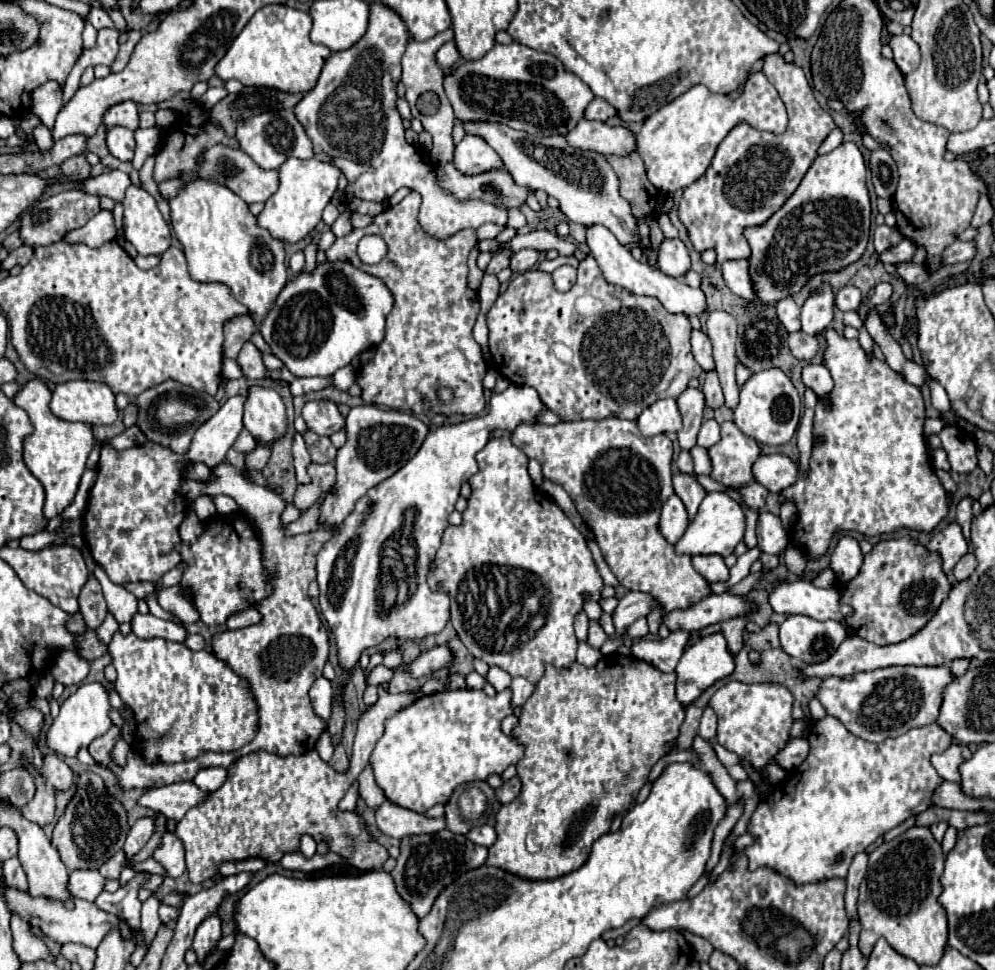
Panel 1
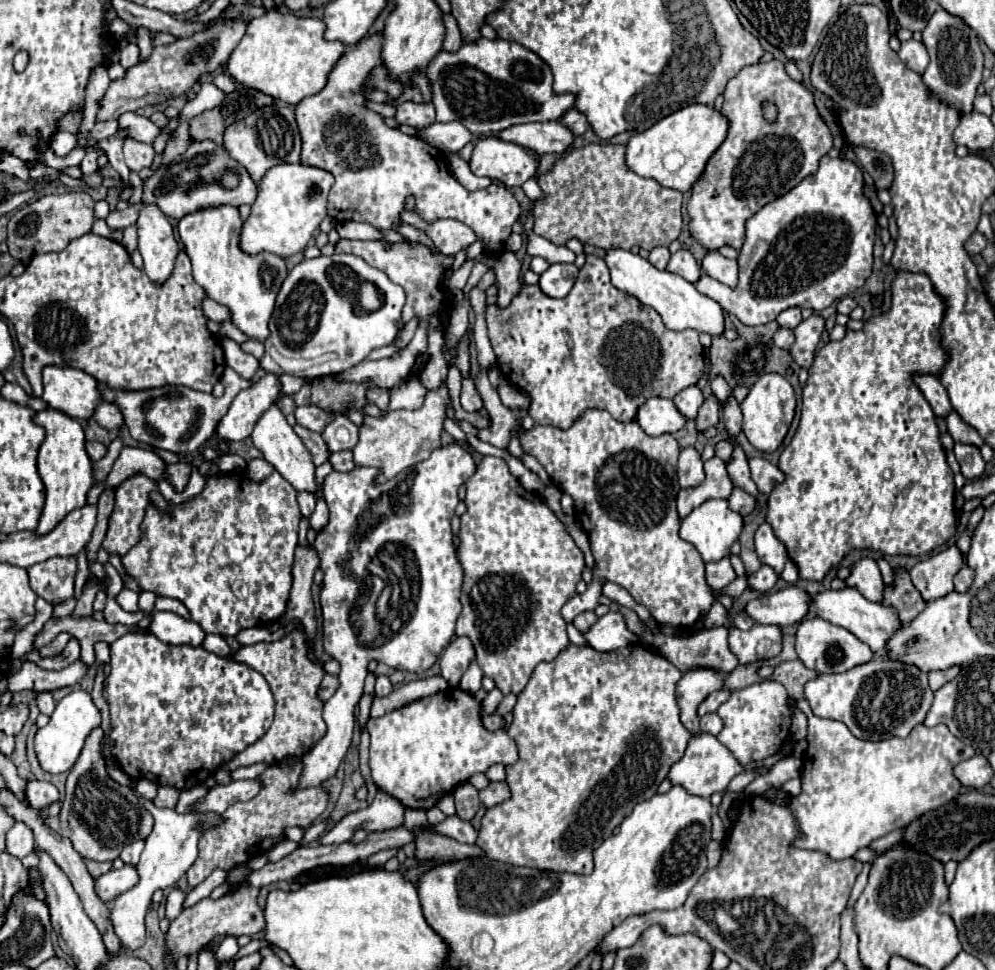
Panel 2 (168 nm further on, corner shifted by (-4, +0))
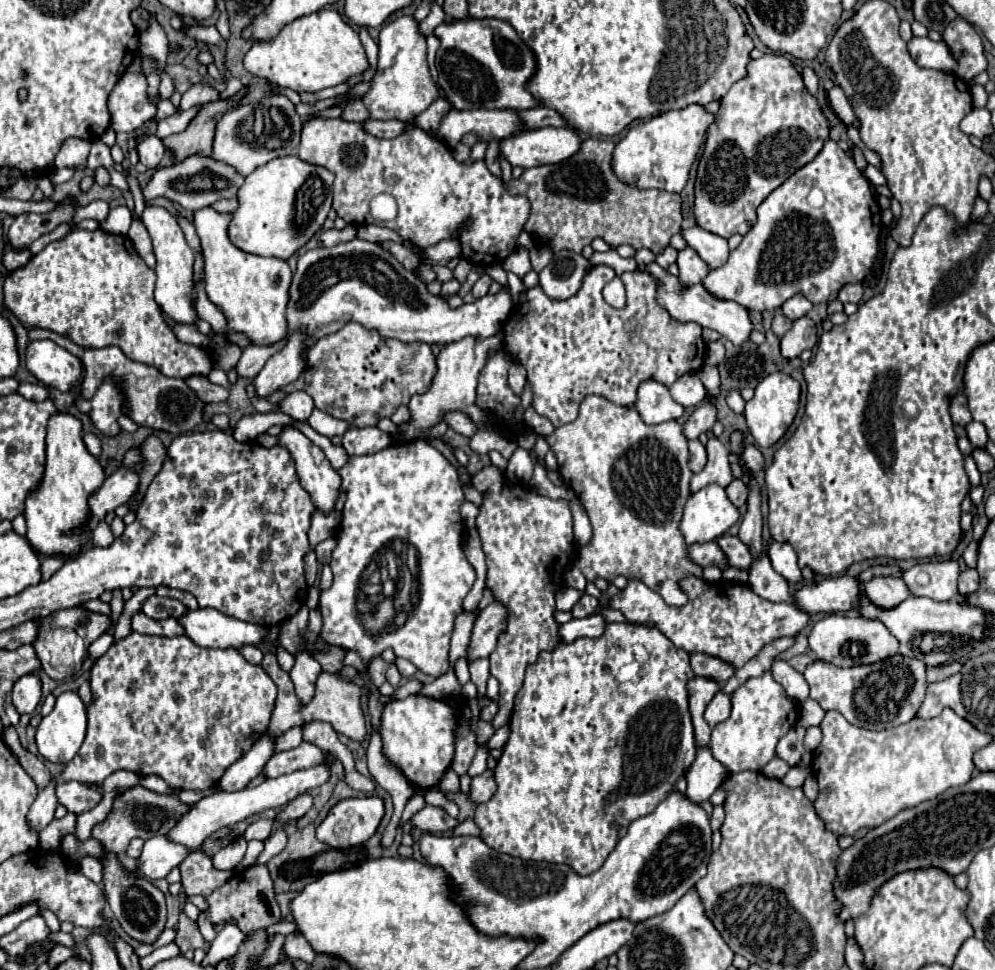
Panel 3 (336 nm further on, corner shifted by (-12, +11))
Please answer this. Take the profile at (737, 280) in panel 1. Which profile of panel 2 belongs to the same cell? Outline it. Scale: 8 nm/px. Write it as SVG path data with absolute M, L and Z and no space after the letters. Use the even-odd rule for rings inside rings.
M709 251L703 259L703 271L727 287L737 287L739 263L737 259L727 259L719 251Z

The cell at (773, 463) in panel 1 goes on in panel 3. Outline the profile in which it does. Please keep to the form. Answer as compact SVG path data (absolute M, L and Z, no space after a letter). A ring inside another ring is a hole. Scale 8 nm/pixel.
M747 444L741 452L741 460L745 462L745 466L749 468L749 472L759 472L763 468L763 454L759 452L759 448Z

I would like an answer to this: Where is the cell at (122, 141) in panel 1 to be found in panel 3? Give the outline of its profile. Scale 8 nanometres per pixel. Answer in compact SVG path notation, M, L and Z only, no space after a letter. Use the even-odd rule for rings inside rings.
M147 136L141 144L139 144L139 160L149 168L155 170L165 154L165 148L161 144L161 140L157 136Z

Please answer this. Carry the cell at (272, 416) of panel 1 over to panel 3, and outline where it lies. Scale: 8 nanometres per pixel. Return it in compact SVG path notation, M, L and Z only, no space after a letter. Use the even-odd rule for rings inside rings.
M291 426L279 434L279 444L289 448L297 464L301 486L309 492L317 510L329 514L335 508L341 486L341 478L333 470L331 462L325 458L321 448Z

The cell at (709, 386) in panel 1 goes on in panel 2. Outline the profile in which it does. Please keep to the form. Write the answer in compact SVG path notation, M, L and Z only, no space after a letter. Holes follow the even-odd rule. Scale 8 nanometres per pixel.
M715 395L707 397L705 403L699 409L699 417L695 419L697 429L705 431L707 427L715 427L717 421L719 421L719 409L721 409L721 401Z

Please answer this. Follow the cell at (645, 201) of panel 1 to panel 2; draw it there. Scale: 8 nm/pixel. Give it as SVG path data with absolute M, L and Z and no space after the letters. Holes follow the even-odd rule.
M591 143L579 149L571 149L571 153L557 161L549 173L539 179L539 185L545 193L543 201L535 203L533 209L533 231L555 245L565 245L567 239L575 237L583 243L609 249L609 247L641 247L641 249L655 249L659 245L669 245L679 237L681 231L681 193L679 191L661 187L655 179L639 177L631 171L625 163L625 145L611 145L611 143Z

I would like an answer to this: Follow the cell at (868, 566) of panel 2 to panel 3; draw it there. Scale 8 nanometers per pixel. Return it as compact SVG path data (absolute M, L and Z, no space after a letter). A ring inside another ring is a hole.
M873 578L865 584L865 592L867 598L883 610L891 610L911 596L901 578Z

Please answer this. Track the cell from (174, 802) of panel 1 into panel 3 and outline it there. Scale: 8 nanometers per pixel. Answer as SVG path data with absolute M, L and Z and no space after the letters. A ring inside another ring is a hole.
M303 742L295 750L279 752L277 756L273 756L273 760L269 760L269 764L265 766L263 774L267 778L277 778L281 774L311 768L311 766L317 766L317 764L325 764L325 760L327 760L327 754L321 748L317 748L315 744Z

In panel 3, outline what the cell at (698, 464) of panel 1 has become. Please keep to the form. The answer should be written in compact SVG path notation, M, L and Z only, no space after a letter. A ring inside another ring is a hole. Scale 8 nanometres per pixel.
M709 438L705 448L707 448L709 460L707 460L707 466L691 478L691 492L705 488L709 482L721 482L721 486L725 488L733 480L733 474L727 462L727 454L729 454L727 446L721 444L717 438Z

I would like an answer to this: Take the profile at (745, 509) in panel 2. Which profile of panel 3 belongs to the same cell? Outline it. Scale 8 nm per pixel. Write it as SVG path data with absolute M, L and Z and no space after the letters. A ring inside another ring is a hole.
M733 480L725 488L725 492L727 492L727 498L733 502L733 506L741 508L743 504L747 504L747 488L745 488L745 484L741 480Z

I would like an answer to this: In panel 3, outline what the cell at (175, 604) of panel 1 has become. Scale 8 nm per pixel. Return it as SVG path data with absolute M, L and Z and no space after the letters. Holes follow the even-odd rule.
M159 586L155 592L157 592L159 596L169 596L169 598L177 598L177 600L181 600L189 610L197 610L197 600L195 600L195 596L189 594L189 592L181 592L181 590L165 588L165 586Z

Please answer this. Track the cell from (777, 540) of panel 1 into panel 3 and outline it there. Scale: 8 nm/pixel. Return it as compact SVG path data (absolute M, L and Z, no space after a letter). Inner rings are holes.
M771 540L767 554L771 558L775 572L779 572L787 582L801 582L803 580L801 570L797 566L797 554L793 552L793 548L789 548L789 544L777 544L775 540Z

